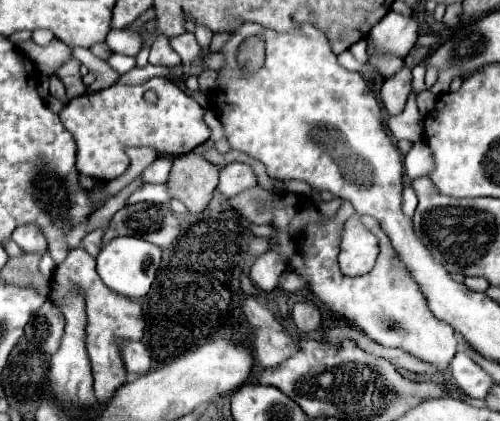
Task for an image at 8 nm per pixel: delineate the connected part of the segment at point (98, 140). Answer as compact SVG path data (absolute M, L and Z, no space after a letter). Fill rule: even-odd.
M152 78L140 86L114 84L100 92L86 92L72 98L58 116L76 138L76 170L104 182L114 180L128 170L130 158L124 152L126 146L148 146L158 154L182 156L210 138L210 130L202 118L204 108L166 78ZM146 90L154 90L158 94L156 104L148 104L144 100Z

